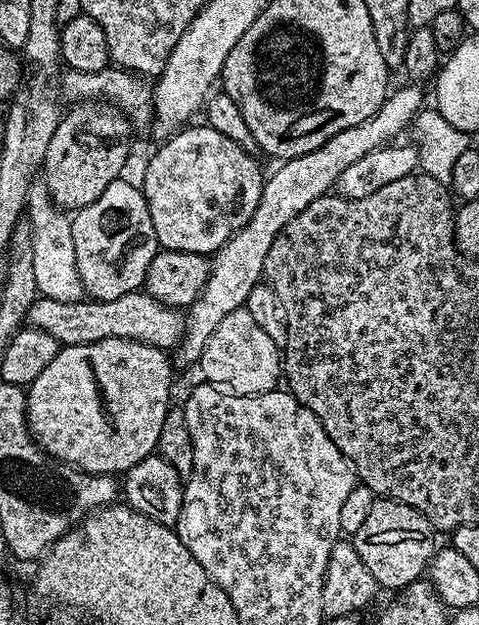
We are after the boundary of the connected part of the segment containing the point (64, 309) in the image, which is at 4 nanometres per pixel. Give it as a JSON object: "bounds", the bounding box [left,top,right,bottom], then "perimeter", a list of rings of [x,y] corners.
{"bounds":[28,290,185,350],"perimeter":[[[144,290],[123,294],[114,300],[82,298],[75,302],[55,302],[55,298],[38,295],[31,306],[28,323],[47,330],[58,345],[90,344],[107,338],[127,338],[162,350],[176,349],[185,331],[185,318],[178,309],[148,296]]]}

